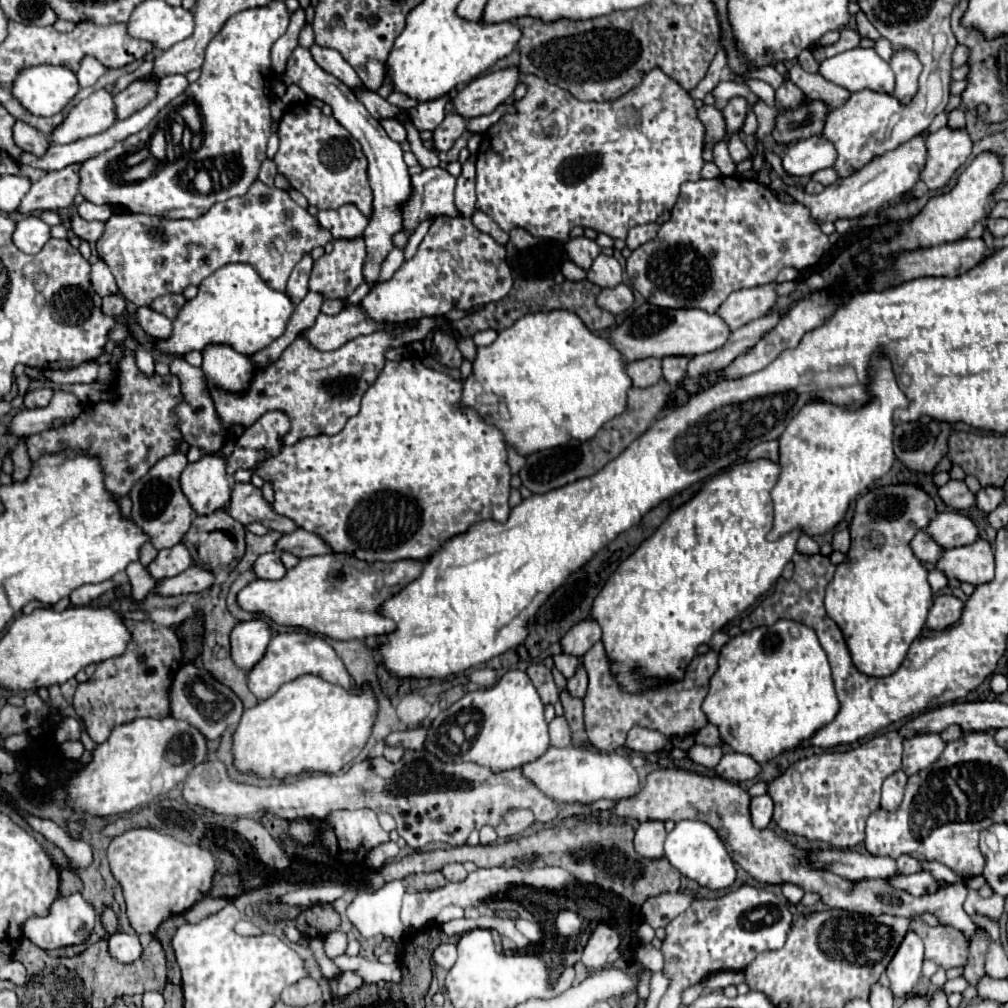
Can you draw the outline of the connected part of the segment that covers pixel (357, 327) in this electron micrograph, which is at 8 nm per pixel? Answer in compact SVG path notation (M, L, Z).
M352 306L348 310L342 310L336 316L318 314L312 328L304 330L302 336L318 350L336 350L348 340L370 334L376 330L390 330L394 324L378 324L370 320L360 306Z

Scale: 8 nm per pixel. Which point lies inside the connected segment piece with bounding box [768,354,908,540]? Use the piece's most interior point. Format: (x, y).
(829, 456)

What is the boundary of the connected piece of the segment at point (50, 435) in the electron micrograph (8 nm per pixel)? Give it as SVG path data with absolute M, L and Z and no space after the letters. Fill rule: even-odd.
M134 352L122 358L122 368L118 368L114 386L114 392L118 394L116 402L86 404L84 412L74 422L24 436L22 440L32 462L44 454L58 454L62 450L98 458L104 472L106 490L112 494L112 498L120 500L160 458L174 452L176 440L182 440L180 432L176 430L176 416L172 412L174 406L182 402L182 394L178 378L172 374L154 374L152 378L144 376L136 366Z

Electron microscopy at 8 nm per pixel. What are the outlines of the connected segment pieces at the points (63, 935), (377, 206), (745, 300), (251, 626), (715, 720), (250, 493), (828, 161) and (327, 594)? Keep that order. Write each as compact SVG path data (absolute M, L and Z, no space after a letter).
M72 894L72 896L66 896L66 898L58 898L54 902L54 908L50 910L50 916L28 920L22 928L22 932L38 948L56 950L56 948L64 948L64 946L84 944L90 938L96 920L98 920L98 910L90 902L86 902L82 898L82 894Z
M298 46L292 52L292 56L288 60L288 70L282 78L284 78L286 84L298 84L308 96L330 104L332 110L334 110L334 118L362 144L364 156L368 158L368 180L370 180L370 186L372 186L372 192L374 192L374 212L372 212L372 218L370 218L370 222L364 230L366 248L368 248L364 278L366 278L366 282L374 284L374 282L378 282L382 260L394 248L392 246L392 236L402 228L402 204L412 196L410 174L408 174L408 166L402 158L402 148L400 148L398 142L388 138L382 124L364 108L364 104L338 78L330 76L328 72L324 72L314 62L312 54L306 48Z
M776 282L764 284L762 288L748 288L732 292L716 310L716 314L728 324L730 330L736 330L748 324L754 318L764 316L776 304Z
M264 620L238 622L230 634L232 660L244 672L250 672L266 654L270 630Z
M778 620L770 628L760 626L752 632L730 638L730 642L724 644L720 652L718 670L710 678L710 690L702 704L702 712L706 714L708 722L718 726L722 744L730 746L734 752L752 756L758 764L766 764L776 756L794 750L802 742L810 740L822 726L834 720L838 708L840 704L834 692L830 664L816 632L804 624L794 624L790 620Z
M234 482L232 484L232 496L230 496L230 504L228 504L228 514L242 522L244 526L250 522L260 522L270 530L276 532L294 532L298 526L288 520L286 516L278 516L272 506L262 498L262 492L258 488L254 488L252 484L240 484Z
M810 136L798 140L786 148L784 170L792 178L812 176L816 170L830 168L836 160L836 148L822 136Z
M324 554L300 558L300 562L286 570L280 580L254 580L246 584L236 602L242 610L268 616L276 624L306 628L308 632L336 638L354 640L366 636L378 636L392 632L396 624L380 616L380 606L392 594L398 594L410 580L416 580L422 572L424 560L400 560L400 562L362 562L352 556Z

